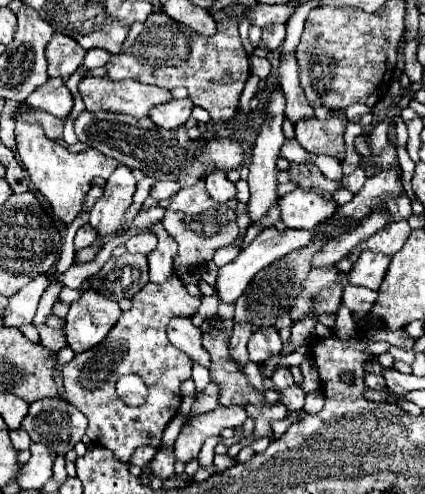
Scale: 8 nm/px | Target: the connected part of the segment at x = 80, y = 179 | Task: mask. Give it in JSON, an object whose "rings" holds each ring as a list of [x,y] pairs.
{"rings":[[[20,117],[16,121],[16,153],[30,173],[30,179],[34,181],[36,189],[50,201],[54,215],[64,223],[72,223],[76,215],[82,209],[84,197],[92,187],[94,177],[108,179],[112,171],[120,165],[116,159],[110,159],[108,155],[100,153],[98,149],[86,149],[84,153],[70,153],[68,149],[60,147],[58,143],[46,139],[42,127],[38,123],[22,121]]]}

